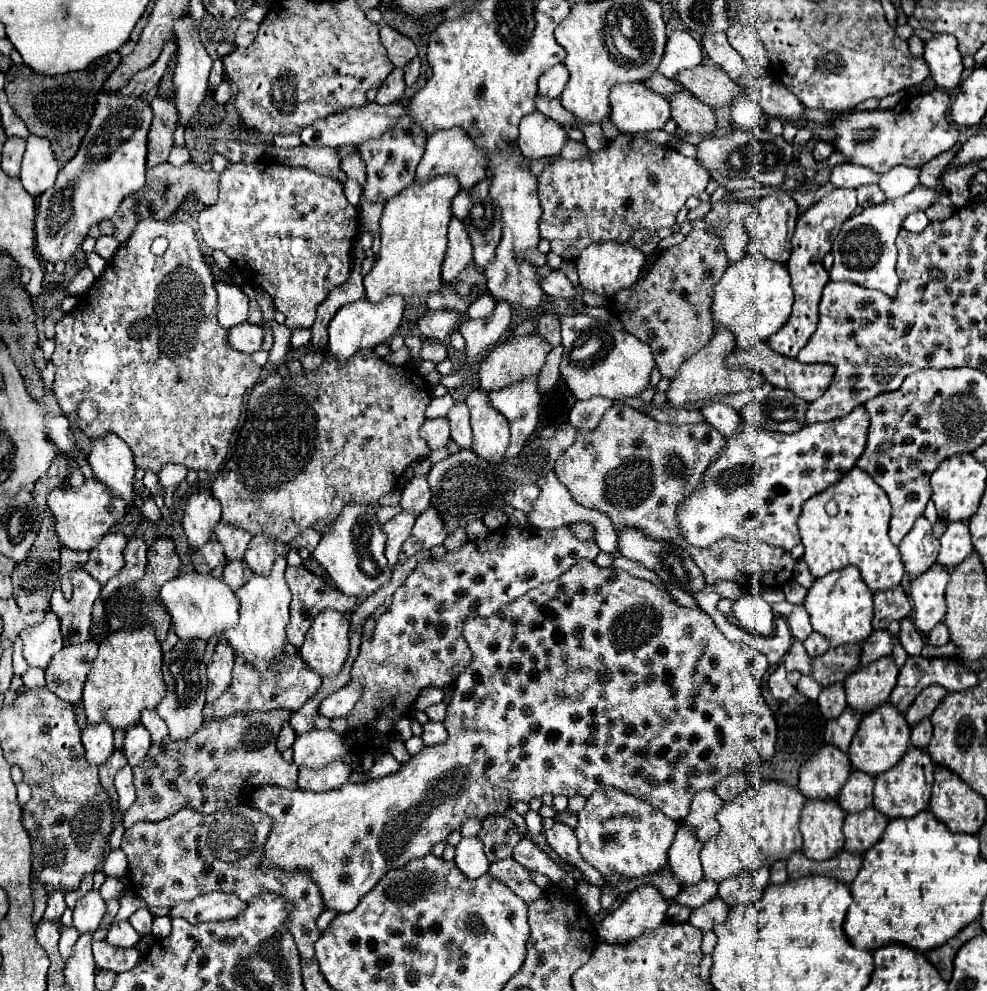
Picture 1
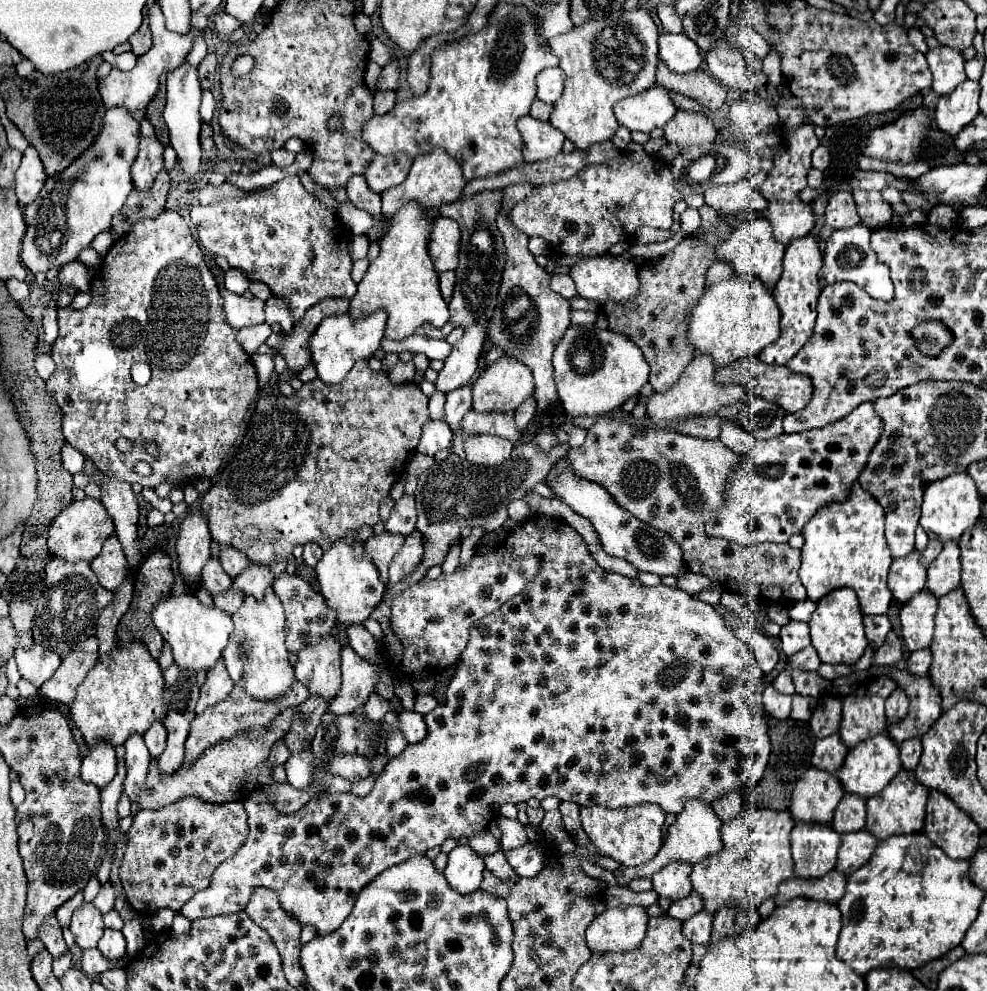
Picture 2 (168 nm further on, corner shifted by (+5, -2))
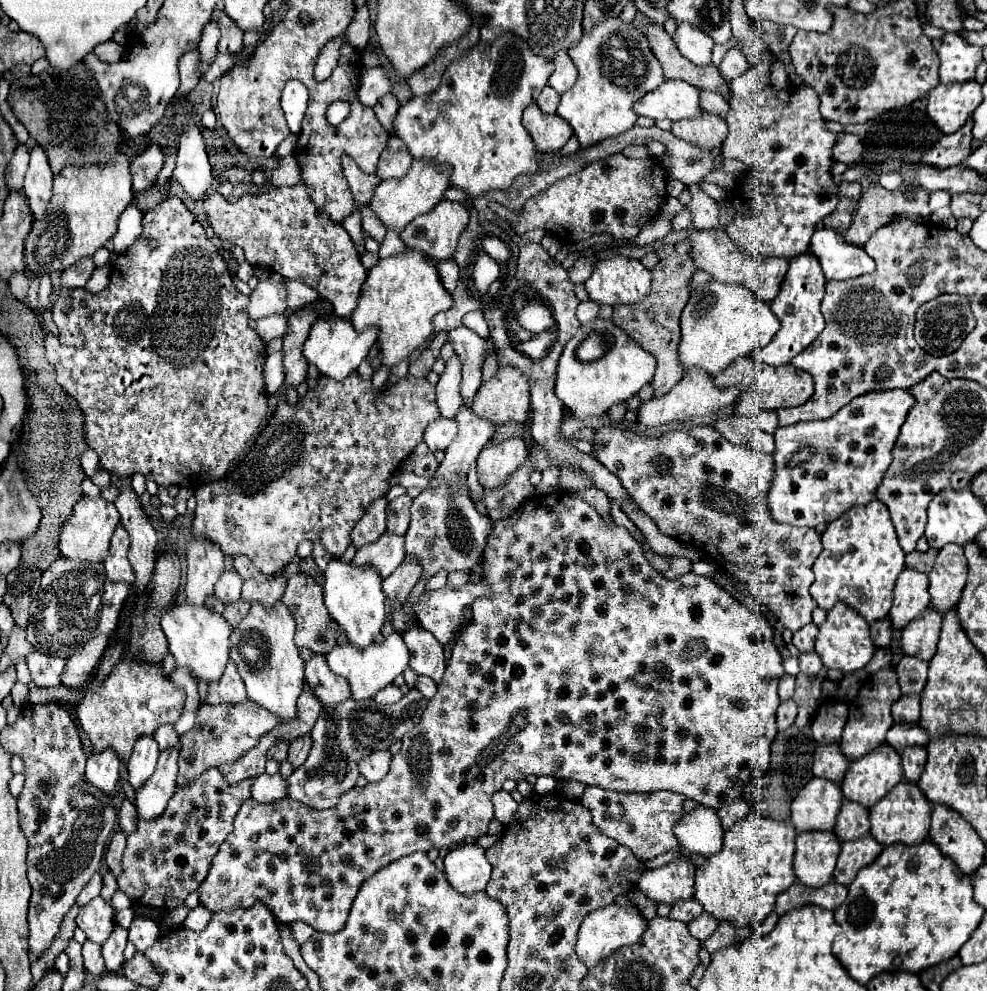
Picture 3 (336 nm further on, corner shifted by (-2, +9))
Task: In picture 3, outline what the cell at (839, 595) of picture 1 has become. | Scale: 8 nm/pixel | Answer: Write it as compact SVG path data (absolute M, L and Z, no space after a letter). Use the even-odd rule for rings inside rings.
M835 604L835 608L827 612L827 620L819 626L819 634L815 640L815 652L819 652L827 668L839 668L843 672L853 672L853 670L867 666L875 652L875 646L871 644L869 624L853 608L847 608L847 604Z

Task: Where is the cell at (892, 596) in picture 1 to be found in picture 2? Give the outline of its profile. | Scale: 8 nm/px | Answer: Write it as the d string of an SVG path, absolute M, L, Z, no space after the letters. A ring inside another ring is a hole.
M876 615L876 619L864 619L864 629L866 629L866 637L868 637L870 647L876 651L878 647L882 647L892 625L886 615Z

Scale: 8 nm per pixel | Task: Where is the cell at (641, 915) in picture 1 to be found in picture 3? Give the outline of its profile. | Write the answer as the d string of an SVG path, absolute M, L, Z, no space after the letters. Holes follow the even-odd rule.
M611 904L607 908L595 910L591 912L581 928L579 928L579 938L577 938L577 946L575 952L577 956L589 966L593 968L601 958L607 958L611 952L615 952L621 946L631 946L635 942L641 940L643 932L647 930L647 920L641 916L639 908L635 906L621 906L621 904Z

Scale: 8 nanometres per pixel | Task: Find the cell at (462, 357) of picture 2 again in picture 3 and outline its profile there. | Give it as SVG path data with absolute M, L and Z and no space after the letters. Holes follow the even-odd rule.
M455 354L445 364L445 372L437 382L437 404L439 404L441 416L445 418L453 418L457 410L465 406L465 400L459 394L459 382L461 382L461 360Z

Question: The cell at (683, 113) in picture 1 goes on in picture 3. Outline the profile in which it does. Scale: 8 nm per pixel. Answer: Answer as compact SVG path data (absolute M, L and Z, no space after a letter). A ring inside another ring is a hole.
M701 112L699 116L695 116L691 120L675 120L671 132L681 140L687 140L701 148L713 150L723 144L725 136L727 136L727 124L721 116Z

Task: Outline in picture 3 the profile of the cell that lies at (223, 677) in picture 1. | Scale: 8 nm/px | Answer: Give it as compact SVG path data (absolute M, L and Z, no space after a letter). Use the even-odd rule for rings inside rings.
M229 660L227 666L225 666L223 676L215 684L209 684L205 702L207 704L223 704L223 702L239 704L245 698L247 698L245 684L243 684L243 680L241 680L235 664L231 664L231 660Z

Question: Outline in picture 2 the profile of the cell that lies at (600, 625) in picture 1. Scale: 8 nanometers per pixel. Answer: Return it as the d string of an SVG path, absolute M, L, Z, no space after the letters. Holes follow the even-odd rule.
M532 515L522 525L510 531L506 539L506 549L512 555L534 555L540 559L540 569L534 579L528 583L522 593L514 595L504 603L504 607L496 609L492 615L482 617L478 623L470 627L470 639L466 649L460 655L456 665L454 677L446 689L446 701L424 715L428 735L426 739L406 745L406 749L386 763L386 769L376 779L374 789L366 797L356 797L352 793L330 795L328 799L312 799L300 811L284 815L274 809L272 803L260 799L260 793L252 793L244 807L248 813L248 837L244 845L224 863L220 863L214 873L212 881L206 889L198 891L180 913L194 921L200 917L214 917L226 913L244 911L256 887L268 887L278 895L280 907L294 917L302 927L312 925L318 935L328 935L336 931L342 921L350 915L354 899L368 885L376 875L386 871L388 867L400 865L414 855L424 855L432 847L440 847L446 839L470 839L472 835L480 833L488 827L488 823L496 817L496 811L504 803L520 803L528 801L530 797L544 799L544 797L558 797L562 801L574 801L578 805L604 805L610 809L620 807L634 807L642 803L656 803L666 813L678 815L686 801L698 799L704 803L712 803L730 791L740 791L744 785L754 787L768 765L770 757L770 739L768 739L768 725L762 707L762 693L760 685L764 679L762 669L754 659L754 651L738 639L730 627L724 625L724 619L714 611L712 605L700 601L694 595L688 595L682 589L672 589L666 585L646 587L638 579L628 579L624 575L616 575L612 571L604 571L588 553L586 543L582 537L562 519Z

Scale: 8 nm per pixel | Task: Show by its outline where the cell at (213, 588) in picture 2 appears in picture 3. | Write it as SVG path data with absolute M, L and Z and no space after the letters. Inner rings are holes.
M229 568L219 576L215 584L215 596L221 598L223 604L235 602L241 598L241 584L243 584L243 578L235 572L235 568Z

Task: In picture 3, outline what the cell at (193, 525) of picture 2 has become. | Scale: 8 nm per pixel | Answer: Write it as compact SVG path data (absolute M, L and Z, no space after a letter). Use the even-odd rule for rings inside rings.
M193 536L187 542L187 582L185 594L193 604L203 604L207 596L213 594L213 586L223 572L223 552L217 544L211 544L207 538Z

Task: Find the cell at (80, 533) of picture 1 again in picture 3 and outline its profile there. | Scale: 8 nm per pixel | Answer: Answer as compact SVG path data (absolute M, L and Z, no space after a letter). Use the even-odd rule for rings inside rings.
M83 496L73 506L73 514L67 518L67 522L61 528L59 550L65 558L71 558L71 560L101 562L109 552L109 540L111 540L111 534L115 532L117 524L119 524L119 512L113 502L107 502L101 496L97 496L97 498Z

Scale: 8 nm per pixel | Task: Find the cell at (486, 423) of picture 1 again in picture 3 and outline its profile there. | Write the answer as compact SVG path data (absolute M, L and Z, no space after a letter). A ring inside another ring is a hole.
M519 436L487 444L477 458L477 472L481 484L485 488L501 486L505 478L525 462L527 456L527 446Z

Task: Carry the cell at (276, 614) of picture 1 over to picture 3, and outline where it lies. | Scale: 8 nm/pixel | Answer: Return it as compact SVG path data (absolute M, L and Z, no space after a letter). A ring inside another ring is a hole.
M281 600L271 610L265 610L261 604L251 604L249 614L231 632L231 660L237 664L247 686L247 696L281 720L295 718L295 702L305 684L303 658L293 642L293 632L295 620Z

